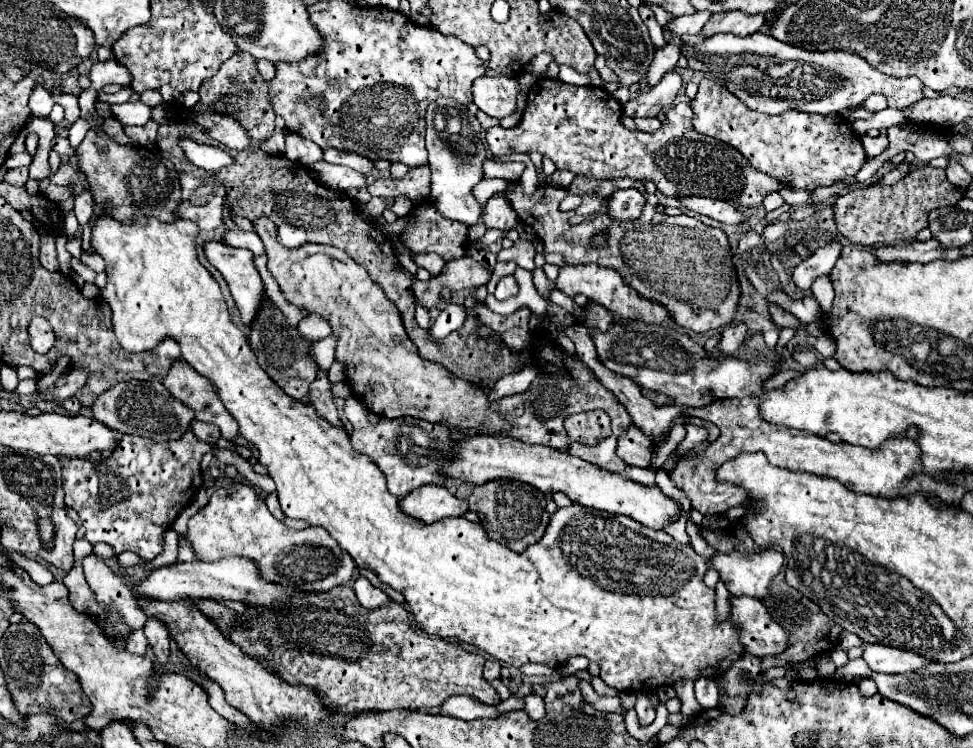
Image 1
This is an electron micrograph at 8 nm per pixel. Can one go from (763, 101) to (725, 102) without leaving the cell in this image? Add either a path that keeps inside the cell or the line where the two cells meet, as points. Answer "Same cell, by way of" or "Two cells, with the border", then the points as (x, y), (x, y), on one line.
Two cells, with the border (708, 78), (712, 78), (720, 85), (727, 87), (729, 92), (732, 92), (751, 110), (770, 115), (779, 115), (794, 109), (802, 112)

